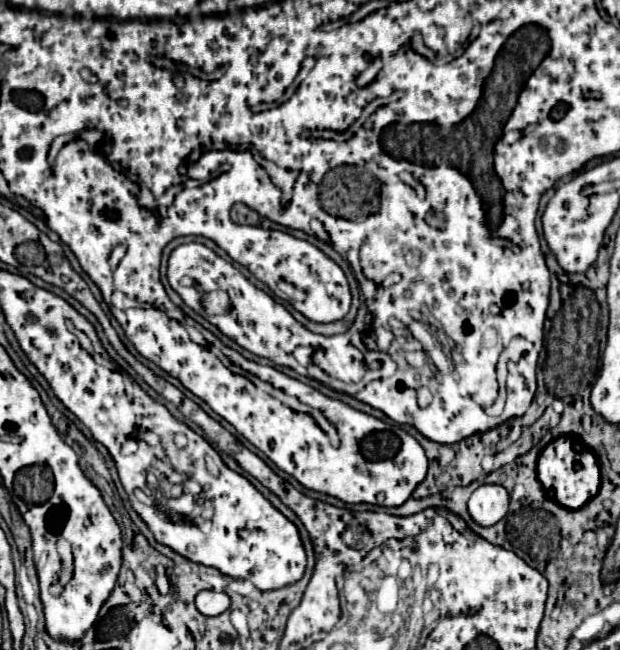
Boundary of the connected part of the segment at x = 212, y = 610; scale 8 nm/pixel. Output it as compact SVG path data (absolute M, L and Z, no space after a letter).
M203 590L195 598L195 606L203 616L219 616L229 608L229 596L225 592Z

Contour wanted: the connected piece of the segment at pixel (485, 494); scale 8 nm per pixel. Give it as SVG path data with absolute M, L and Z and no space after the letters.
M483 484L469 498L469 514L479 526L497 524L509 508L509 494L503 486Z

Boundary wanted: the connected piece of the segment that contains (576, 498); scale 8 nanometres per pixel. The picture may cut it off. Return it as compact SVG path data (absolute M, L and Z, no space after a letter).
M567 436L553 440L541 452L539 462L537 462L537 476L539 476L541 484L545 486L545 490L553 494L555 502L569 510L579 510L599 490L599 466L597 466L595 454L581 442L573 442Z

